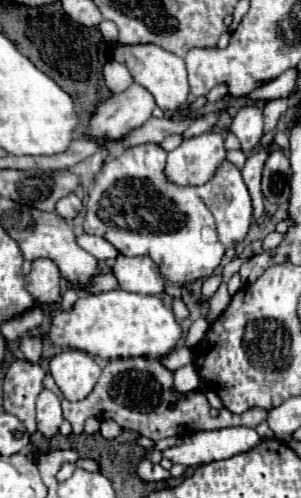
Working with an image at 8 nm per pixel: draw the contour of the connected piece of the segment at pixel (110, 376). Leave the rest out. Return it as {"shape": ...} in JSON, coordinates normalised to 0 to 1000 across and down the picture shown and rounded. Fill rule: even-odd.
{"shape":[[[392,719],[359,727],[306,791],[266,807],[226,807],[219,799],[206,799],[206,823],[213,839],[239,851],[246,871],[272,871],[272,855],[292,835],[326,835],[372,839],[412,863],[452,863],[512,888],[558,876],[618,876],[664,863],[724,863],[757,855],[850,859],[870,843],[884,843],[884,827],[870,819],[837,819],[811,831],[771,831],[764,823],[738,819],[731,835],[704,839],[698,811],[678,787],[638,783],[625,791],[585,795],[571,775],[571,747],[525,723],[492,719]]]}

